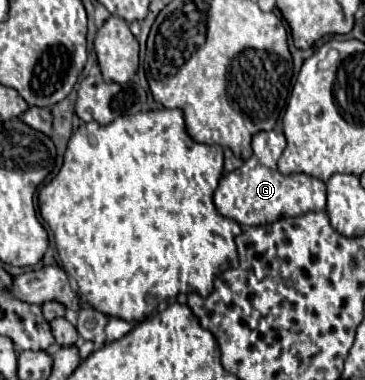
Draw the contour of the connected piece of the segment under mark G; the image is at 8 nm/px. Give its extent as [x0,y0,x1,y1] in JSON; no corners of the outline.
[213,130,327,226]

